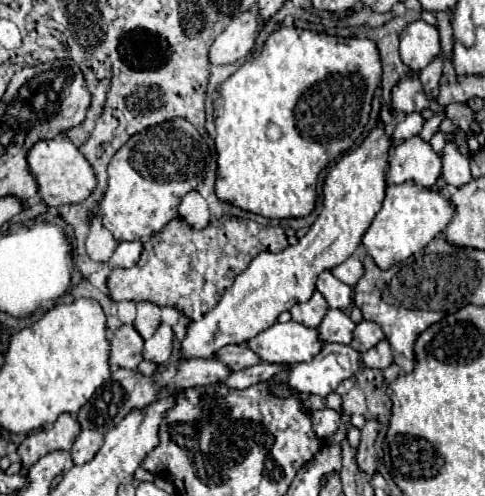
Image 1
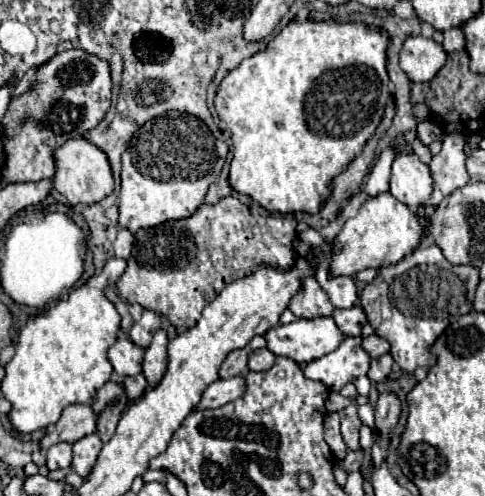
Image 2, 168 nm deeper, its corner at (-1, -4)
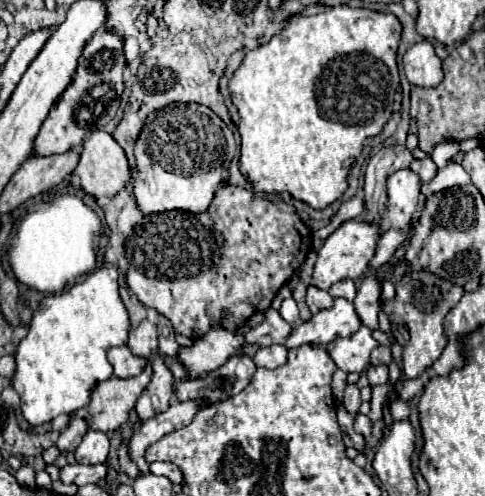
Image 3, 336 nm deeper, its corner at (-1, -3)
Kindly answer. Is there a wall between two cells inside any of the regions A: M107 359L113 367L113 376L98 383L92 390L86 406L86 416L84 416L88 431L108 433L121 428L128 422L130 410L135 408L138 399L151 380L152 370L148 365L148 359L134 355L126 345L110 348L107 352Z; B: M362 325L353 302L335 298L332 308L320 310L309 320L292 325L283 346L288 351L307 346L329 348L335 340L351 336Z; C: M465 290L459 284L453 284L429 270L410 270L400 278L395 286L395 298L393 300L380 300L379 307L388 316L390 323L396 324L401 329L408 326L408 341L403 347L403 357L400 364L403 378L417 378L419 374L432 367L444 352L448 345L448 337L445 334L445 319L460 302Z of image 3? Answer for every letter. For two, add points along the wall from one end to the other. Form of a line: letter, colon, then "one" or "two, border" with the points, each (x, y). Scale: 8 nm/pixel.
A: two, border (147, 363), (138, 375), (131, 377), (113, 376)
B: one
C: one

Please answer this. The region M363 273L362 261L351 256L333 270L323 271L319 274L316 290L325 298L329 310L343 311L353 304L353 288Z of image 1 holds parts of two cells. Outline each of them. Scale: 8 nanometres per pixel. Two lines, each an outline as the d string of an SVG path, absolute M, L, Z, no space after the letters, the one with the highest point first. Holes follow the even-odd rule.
M351 256L348 257L347 260L343 261L343 263L337 265L337 267L334 267L334 269L331 270L331 273L334 277L339 279L339 281L345 283L345 285L354 288L357 281L359 281L359 278L363 276L364 267L360 259Z
M331 270L319 274L316 290L325 298L329 310L343 311L354 302L353 288L334 277Z

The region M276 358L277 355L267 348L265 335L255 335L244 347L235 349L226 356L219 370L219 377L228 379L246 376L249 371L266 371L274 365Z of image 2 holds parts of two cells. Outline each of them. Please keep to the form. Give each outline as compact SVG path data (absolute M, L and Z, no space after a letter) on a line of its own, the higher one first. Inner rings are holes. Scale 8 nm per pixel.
M255 335L255 337L253 337L244 347L235 349L226 356L226 359L219 370L219 377L228 379L232 377L246 376L249 372L248 360L251 353L257 351L257 349L263 348L267 348L265 335Z
M268 348L257 349L249 357L248 369L254 372L266 371L274 365L276 358L277 355L274 355Z

